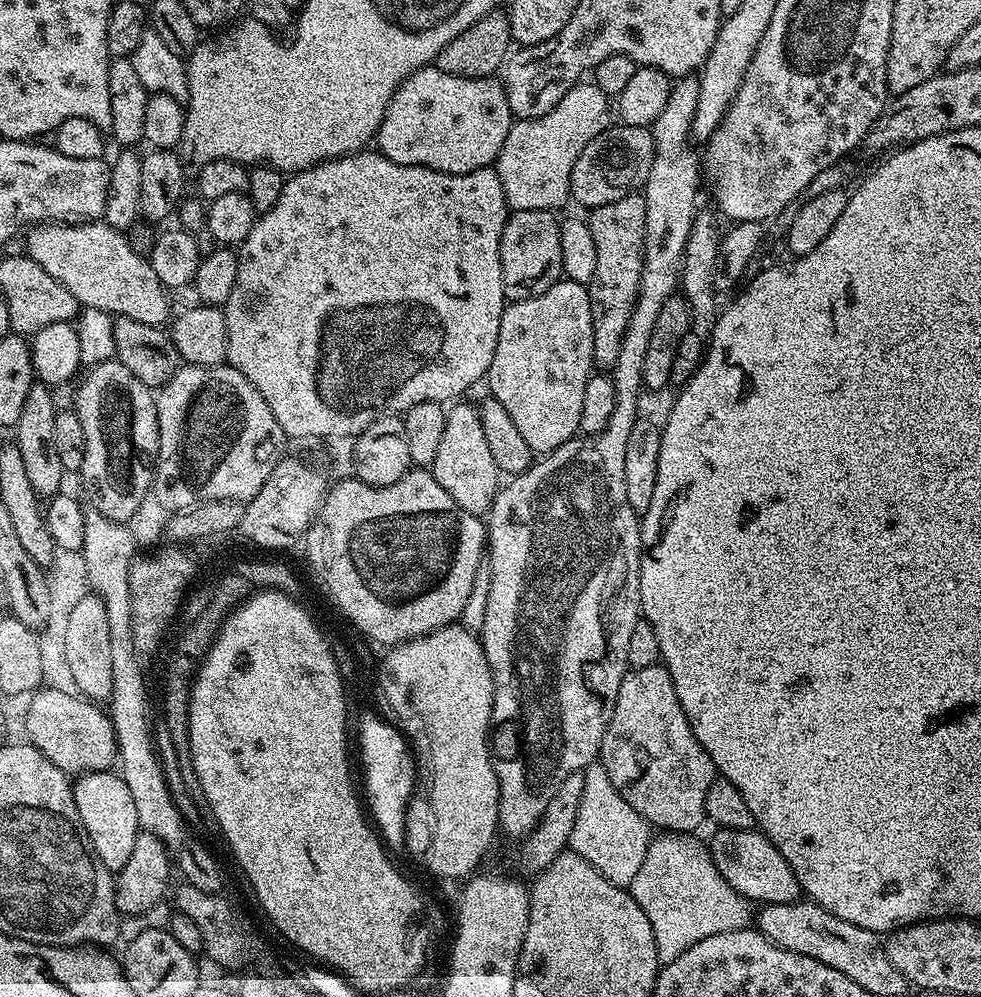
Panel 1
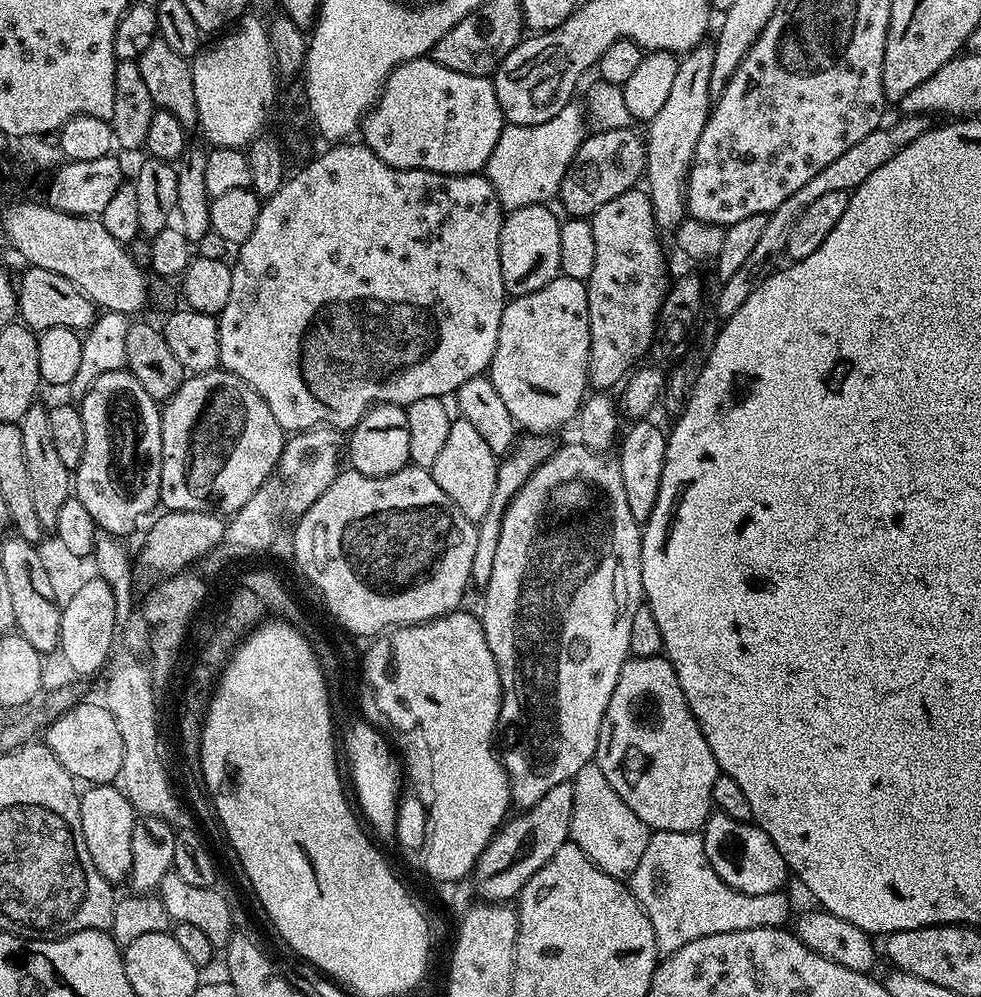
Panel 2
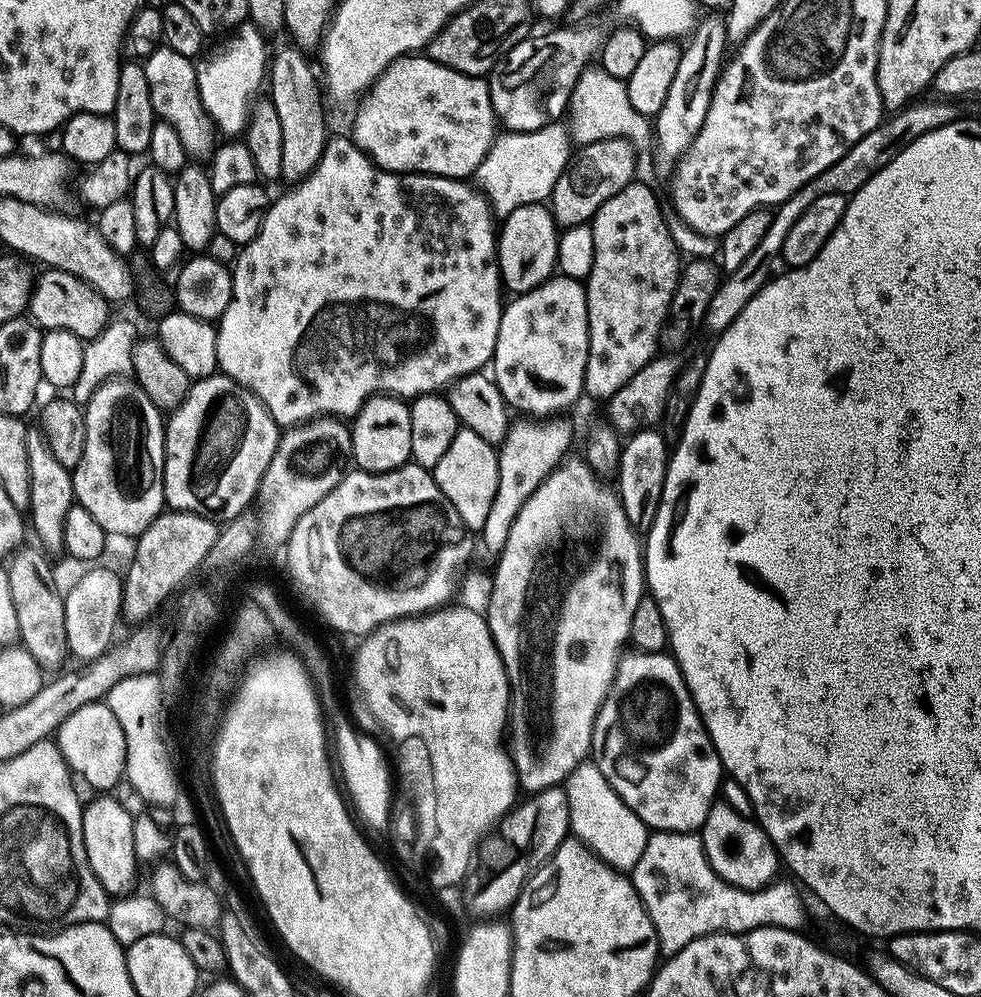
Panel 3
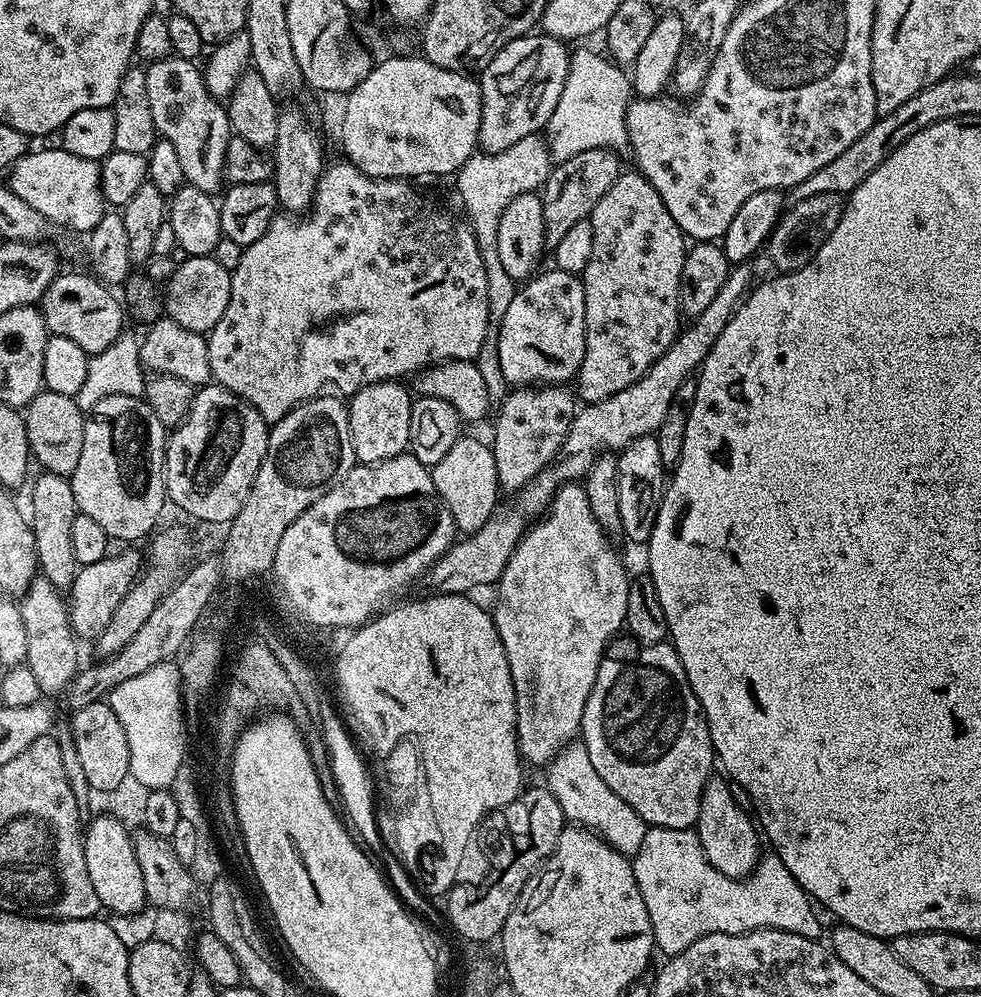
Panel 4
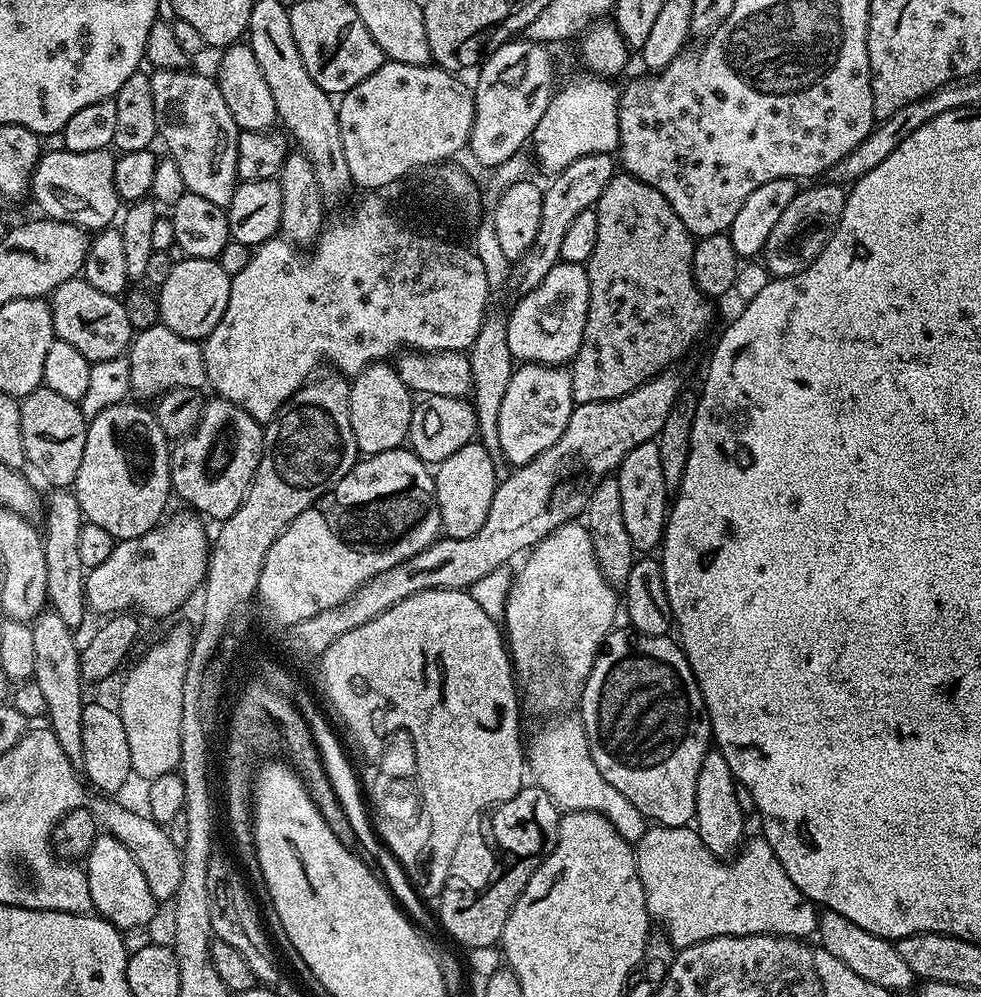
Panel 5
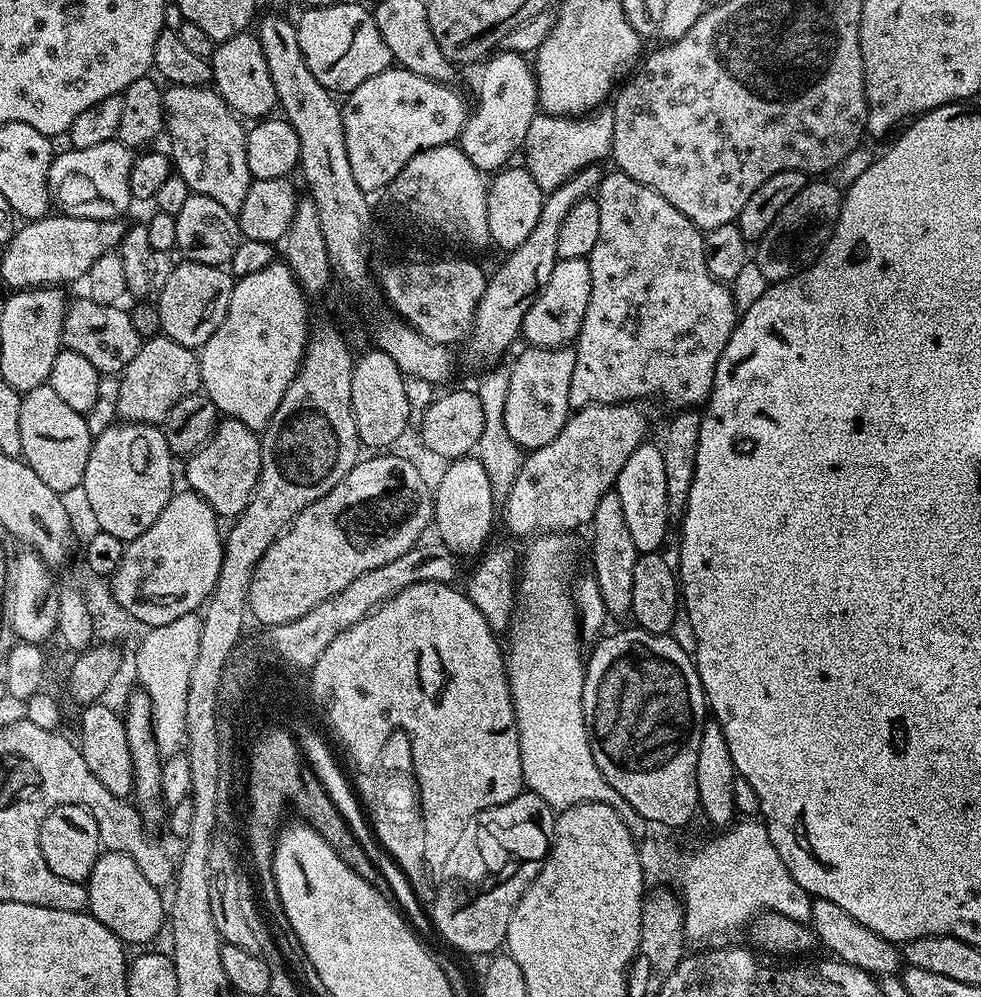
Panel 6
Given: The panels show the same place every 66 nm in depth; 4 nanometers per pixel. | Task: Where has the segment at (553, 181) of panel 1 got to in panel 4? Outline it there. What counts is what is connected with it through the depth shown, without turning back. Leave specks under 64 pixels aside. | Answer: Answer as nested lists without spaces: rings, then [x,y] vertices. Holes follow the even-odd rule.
[[[539,135],[522,138],[522,142],[514,142],[510,150],[491,154],[474,154],[467,160],[459,172],[455,173],[456,192],[464,203],[467,219],[472,225],[472,233],[482,254],[482,262],[486,266],[486,288],[488,294],[488,322],[498,326],[502,318],[506,318],[506,310],[510,302],[514,302],[514,294],[518,281],[510,278],[510,274],[500,271],[498,258],[498,222],[502,222],[502,210],[514,202],[519,195],[539,193],[548,181],[554,161],[547,143]]]

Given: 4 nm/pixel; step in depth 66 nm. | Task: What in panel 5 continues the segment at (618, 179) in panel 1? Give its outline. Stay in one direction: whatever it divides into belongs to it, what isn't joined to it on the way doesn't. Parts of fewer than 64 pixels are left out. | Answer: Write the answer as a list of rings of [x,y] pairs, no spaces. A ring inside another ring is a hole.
[[[592,153],[578,157],[561,173],[547,181],[549,184],[548,188],[546,184],[543,189],[542,218],[538,222],[536,241],[532,249],[515,265],[515,279],[517,276],[518,279],[525,280],[525,285],[535,286],[542,282],[542,278],[546,278],[546,274],[550,274],[556,264],[561,263],[562,237],[570,227],[570,222],[574,222],[574,218],[582,214],[582,210],[595,209],[596,203],[602,198],[602,190],[606,190],[606,186],[617,172],[617,161],[609,153]]]

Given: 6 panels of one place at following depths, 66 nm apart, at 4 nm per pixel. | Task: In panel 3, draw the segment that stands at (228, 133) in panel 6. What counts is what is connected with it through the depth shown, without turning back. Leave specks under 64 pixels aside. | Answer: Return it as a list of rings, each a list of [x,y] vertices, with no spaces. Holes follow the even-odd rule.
[[[161,46],[146,57],[143,65],[146,70],[146,82],[150,82],[150,102],[157,117],[174,128],[189,157],[211,157],[218,147],[218,129],[206,106],[202,106],[202,98],[198,94],[196,64],[189,57],[174,54],[174,50]]]

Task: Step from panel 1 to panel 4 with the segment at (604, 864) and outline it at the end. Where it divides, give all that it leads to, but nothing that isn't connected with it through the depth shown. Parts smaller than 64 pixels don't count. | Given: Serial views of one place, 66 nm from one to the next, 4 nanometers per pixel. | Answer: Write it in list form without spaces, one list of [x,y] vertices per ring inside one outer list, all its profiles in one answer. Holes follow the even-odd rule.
[[[583,742],[567,744],[552,761],[547,772],[547,787],[554,798],[558,798],[558,806],[562,806],[565,821],[603,836],[604,841],[623,856],[631,858],[636,855],[638,846],[642,846],[642,838],[646,838],[649,825],[630,805],[622,802],[622,798],[618,798],[618,794],[614,794],[606,782],[602,782],[598,770],[594,770],[594,765],[590,763],[590,754]]]

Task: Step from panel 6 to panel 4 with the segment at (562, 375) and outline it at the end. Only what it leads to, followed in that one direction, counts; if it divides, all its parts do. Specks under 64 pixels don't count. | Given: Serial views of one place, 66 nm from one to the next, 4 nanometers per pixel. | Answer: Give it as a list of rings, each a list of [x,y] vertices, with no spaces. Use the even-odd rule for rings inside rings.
[[[516,386],[509,391],[499,405],[500,417],[496,420],[496,433],[490,439],[490,447],[494,454],[494,466],[500,479],[501,489],[515,494],[534,479],[543,468],[547,468],[560,452],[562,442],[570,430],[578,411],[578,400],[564,386]]]

